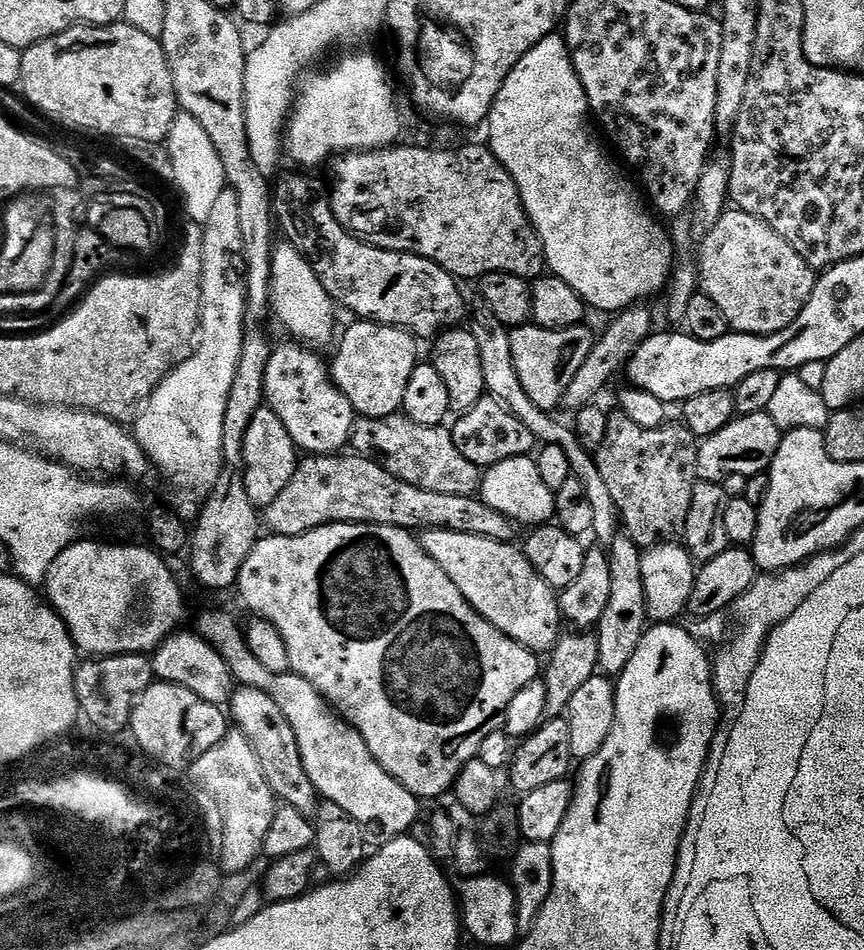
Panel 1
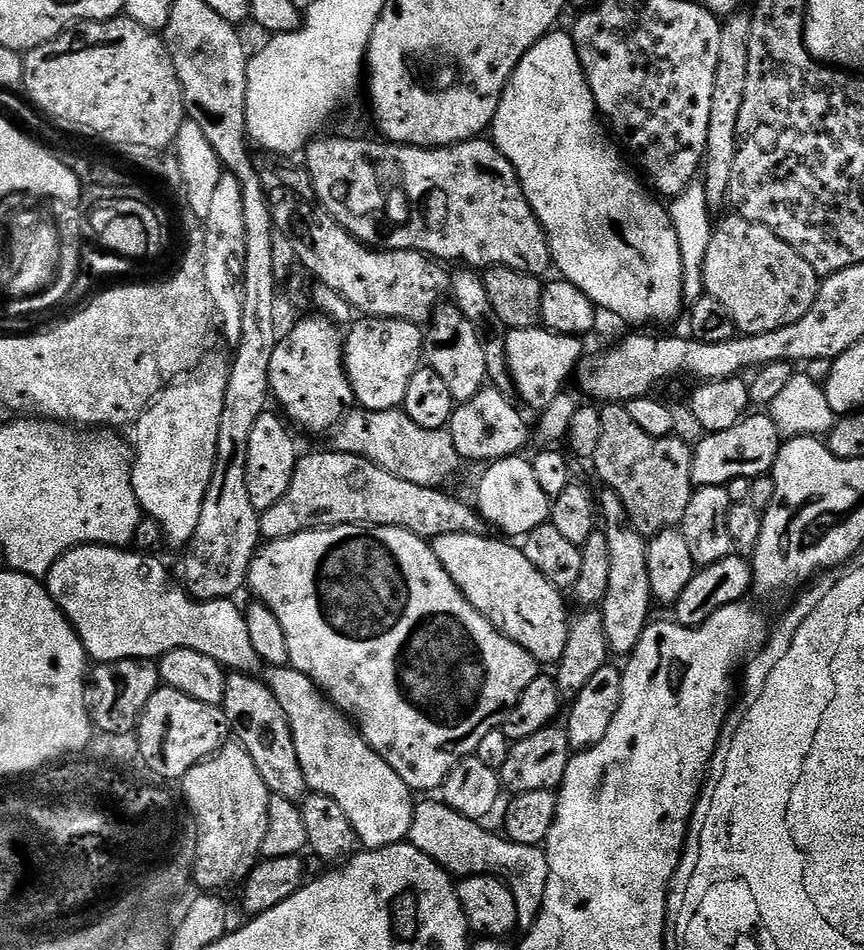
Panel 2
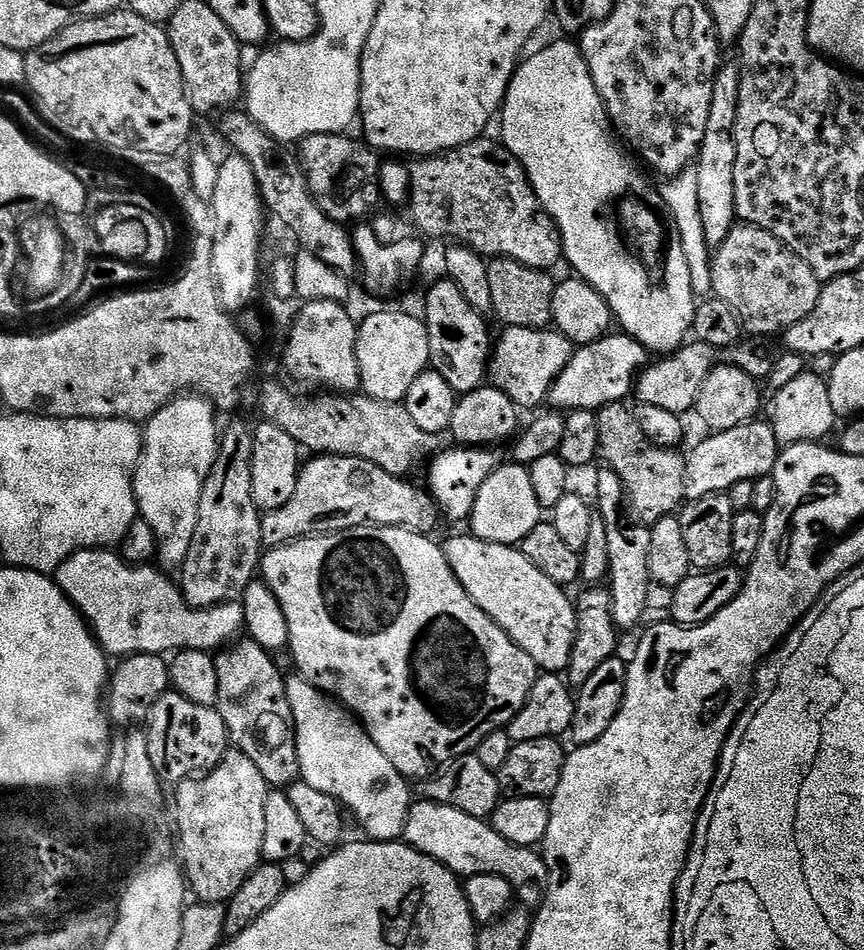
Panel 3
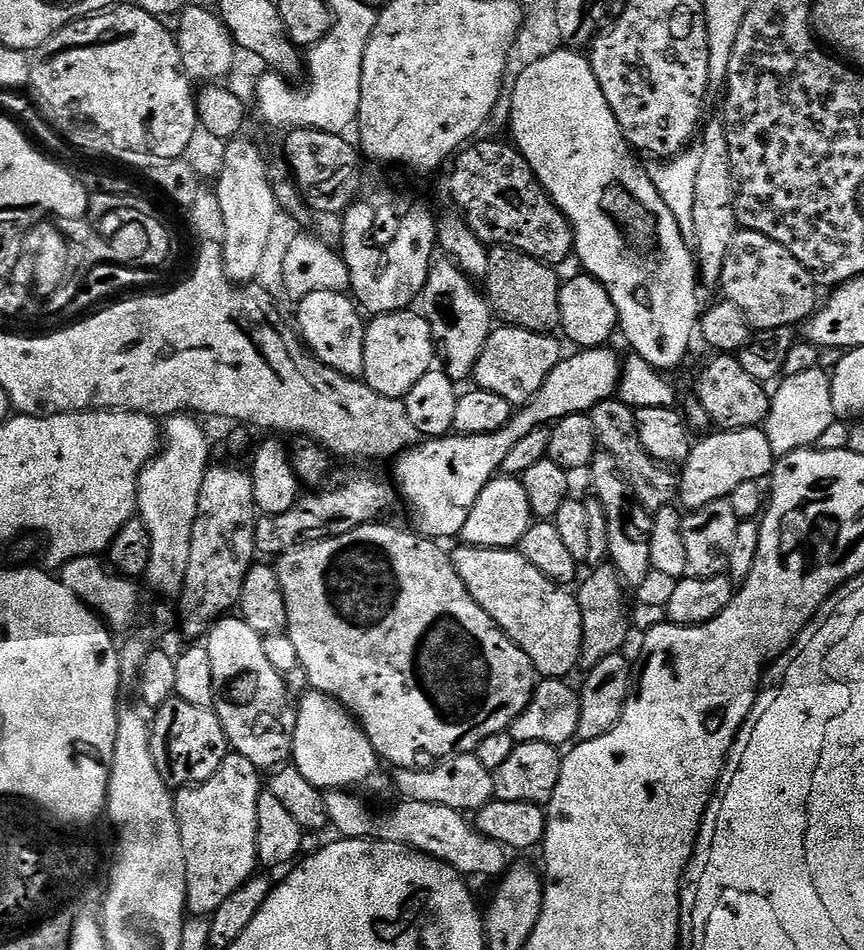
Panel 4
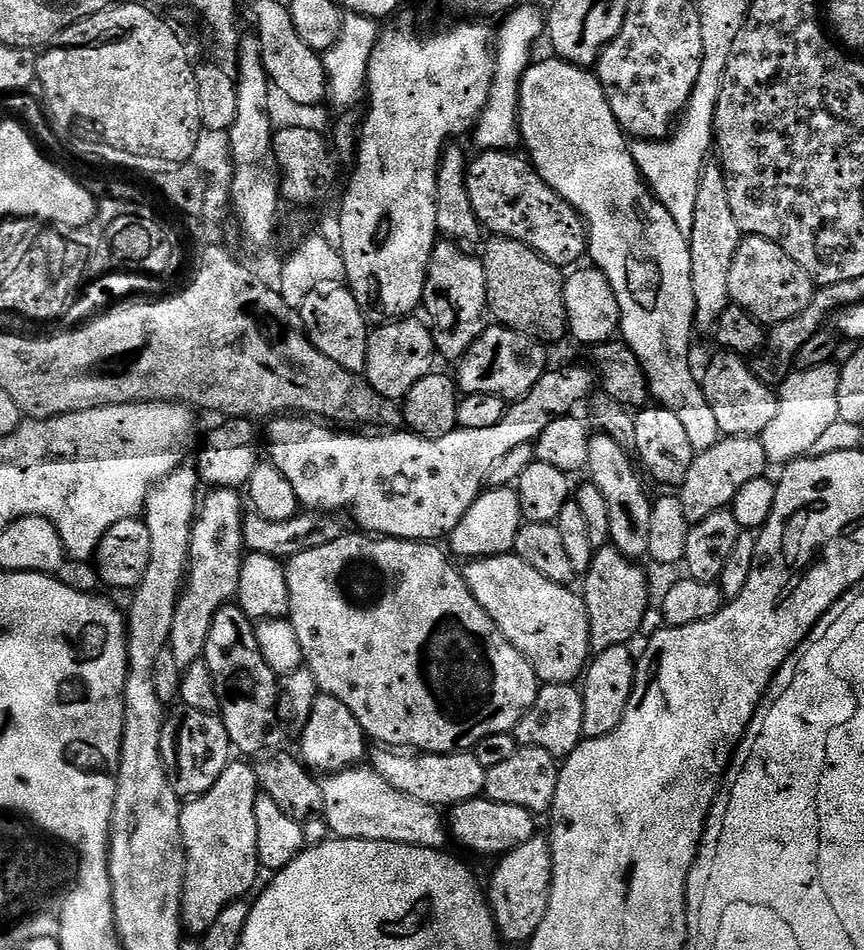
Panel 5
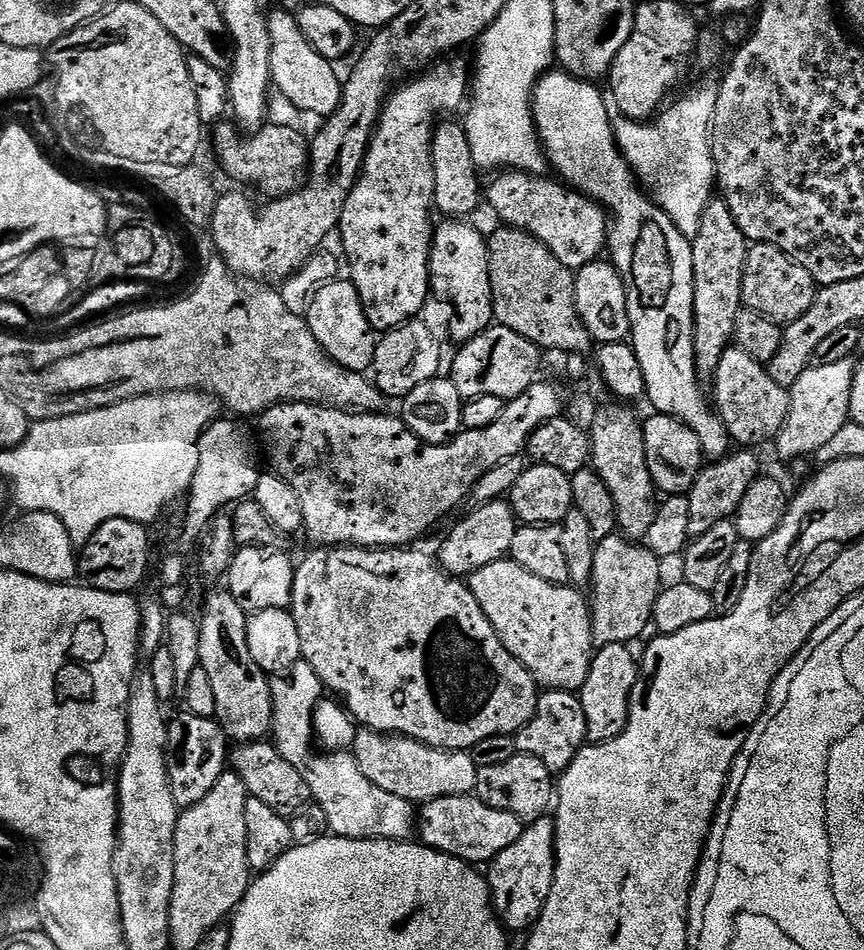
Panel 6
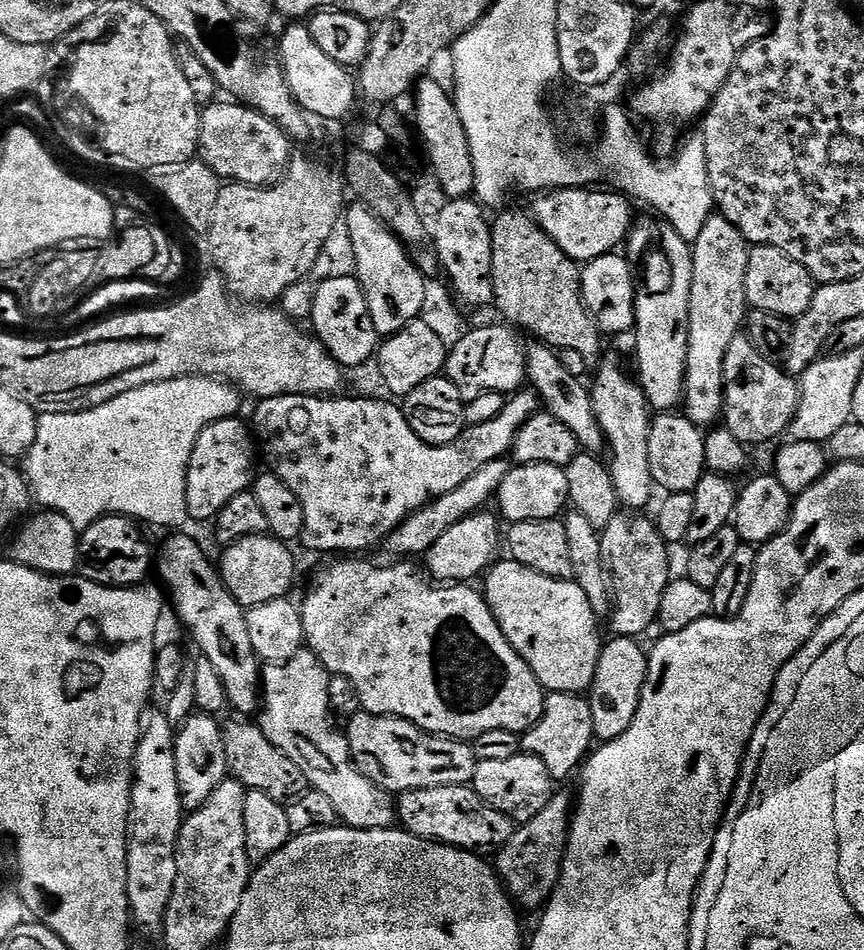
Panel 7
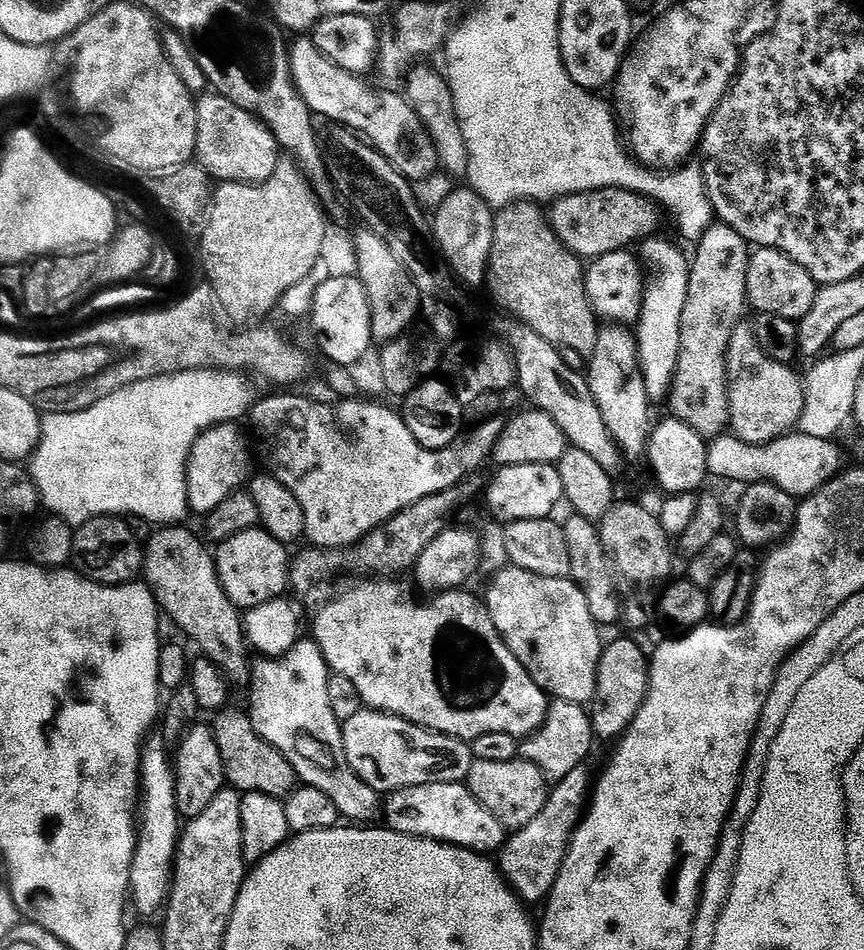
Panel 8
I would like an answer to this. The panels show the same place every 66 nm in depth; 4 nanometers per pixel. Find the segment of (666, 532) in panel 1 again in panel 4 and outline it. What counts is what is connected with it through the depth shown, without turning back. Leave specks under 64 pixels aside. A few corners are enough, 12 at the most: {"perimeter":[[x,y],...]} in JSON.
{"perimeter":[[617,398],[590,413],[599,451],[648,512],[669,507],[678,476],[646,454],[636,414]]}

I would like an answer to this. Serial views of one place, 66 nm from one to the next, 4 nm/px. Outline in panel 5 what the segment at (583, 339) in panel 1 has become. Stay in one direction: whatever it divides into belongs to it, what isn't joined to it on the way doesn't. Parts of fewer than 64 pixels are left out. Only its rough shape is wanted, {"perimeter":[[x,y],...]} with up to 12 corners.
{"perimeter":[[489,326],[458,362],[459,391],[520,400],[549,349]]}

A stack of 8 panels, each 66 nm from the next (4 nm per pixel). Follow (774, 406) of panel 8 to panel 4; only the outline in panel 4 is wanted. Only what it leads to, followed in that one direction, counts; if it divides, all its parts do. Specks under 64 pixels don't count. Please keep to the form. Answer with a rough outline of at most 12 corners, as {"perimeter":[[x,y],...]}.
{"perimeter":[[716,354],[695,399],[717,429],[755,428],[770,392],[732,354]]}

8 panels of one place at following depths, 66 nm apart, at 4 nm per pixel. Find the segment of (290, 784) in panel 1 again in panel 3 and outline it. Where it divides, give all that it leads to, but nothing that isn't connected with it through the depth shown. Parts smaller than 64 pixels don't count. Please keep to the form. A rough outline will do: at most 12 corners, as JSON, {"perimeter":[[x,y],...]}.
{"perimeter":[[247,638],[215,657],[216,708],[273,789],[300,779],[286,680]]}

